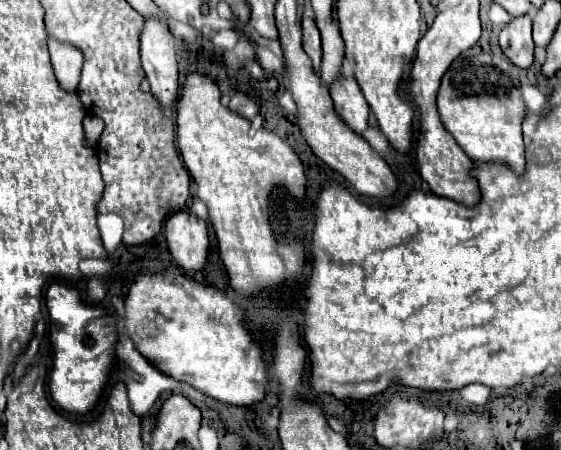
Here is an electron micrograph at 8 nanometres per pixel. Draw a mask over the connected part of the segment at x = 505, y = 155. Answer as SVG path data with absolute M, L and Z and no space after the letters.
M460 56L442 76L438 90L440 120L474 162L502 160L516 174L524 172L524 110L520 88L498 68L488 66L486 58Z

